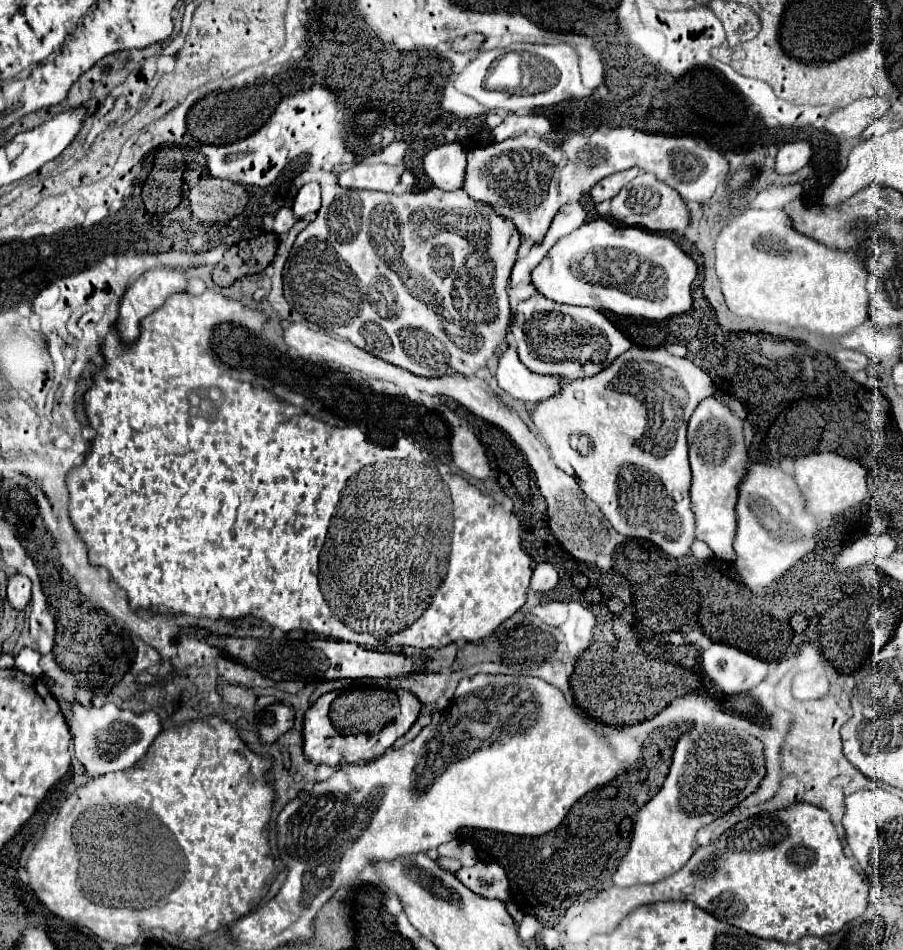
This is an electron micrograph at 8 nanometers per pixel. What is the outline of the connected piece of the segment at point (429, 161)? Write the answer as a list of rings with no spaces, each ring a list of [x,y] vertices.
[[[459,142],[437,146],[423,156],[425,174],[437,188],[457,190],[463,184],[461,180],[465,172],[465,154],[467,152]]]

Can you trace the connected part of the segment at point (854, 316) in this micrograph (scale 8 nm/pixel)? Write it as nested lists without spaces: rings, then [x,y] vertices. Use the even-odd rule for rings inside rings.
[[[749,208],[743,214],[727,222],[715,242],[715,272],[721,282],[721,290],[729,310],[743,318],[787,324],[797,328],[807,328],[823,336],[841,338],[859,328],[867,318],[867,260],[865,252],[857,248],[855,252],[831,248],[811,240],[797,232],[791,218],[783,210],[755,210]]]

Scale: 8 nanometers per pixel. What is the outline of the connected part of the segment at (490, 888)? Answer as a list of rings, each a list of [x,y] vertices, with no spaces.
[[[477,862],[471,868],[461,868],[457,874],[461,884],[483,898],[509,898],[509,878],[507,870],[497,862]]]

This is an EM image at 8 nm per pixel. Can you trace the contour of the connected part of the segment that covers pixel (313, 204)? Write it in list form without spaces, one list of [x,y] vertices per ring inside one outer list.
[[[311,182],[311,184],[305,184],[297,196],[295,196],[295,202],[293,202],[293,212],[303,218],[305,214],[309,212],[317,212],[321,206],[321,192],[319,192],[319,184]]]

